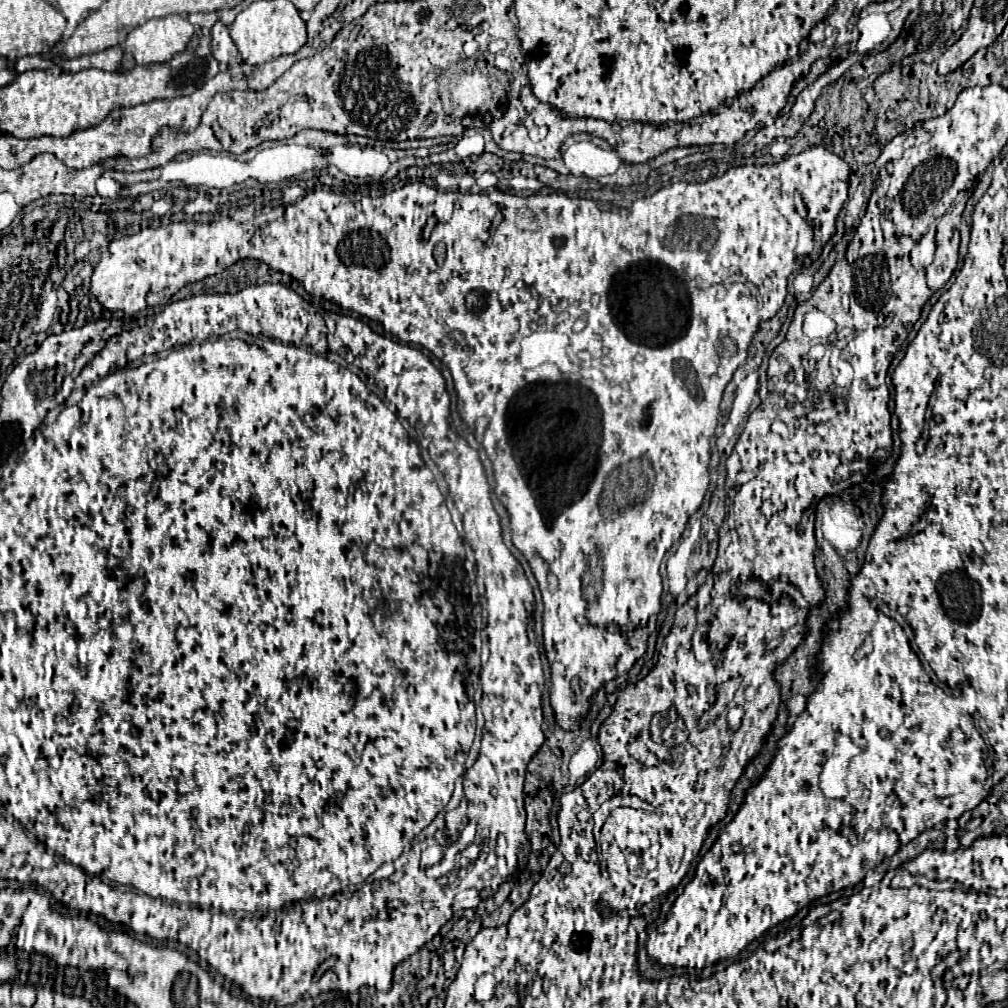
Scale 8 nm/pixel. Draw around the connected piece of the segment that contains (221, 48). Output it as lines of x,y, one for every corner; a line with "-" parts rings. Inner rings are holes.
217,22
217,24
211,28
211,52
213,52
213,56
215,56
219,62
223,62
223,64
227,64
229,58
231,58
233,54
237,54
237,48
235,48
231,36
229,36
229,28
223,26
221,22

